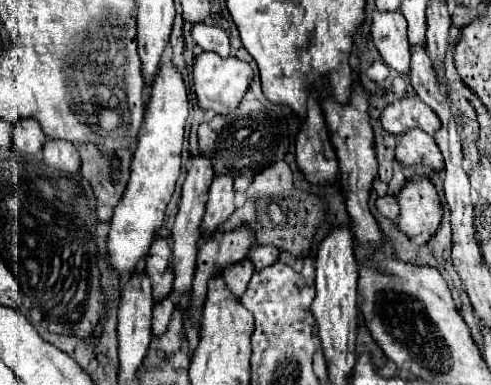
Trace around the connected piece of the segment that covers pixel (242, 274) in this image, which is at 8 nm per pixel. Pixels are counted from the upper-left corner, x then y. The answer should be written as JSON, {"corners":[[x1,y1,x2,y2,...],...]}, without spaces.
{"corners":[[249,257,237,261,237,265,229,265,229,267,223,271,223,277,225,277,225,281,227,281,227,287,231,289,231,293,233,293,235,297,241,297,241,295,245,293,247,283,249,283,253,271,255,271,255,269,253,269,253,263,251,263]]}

